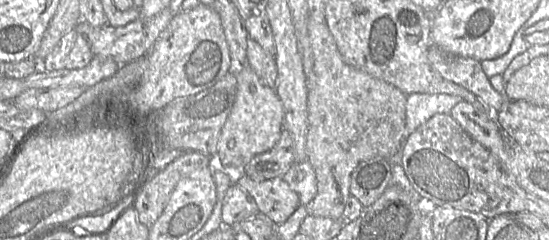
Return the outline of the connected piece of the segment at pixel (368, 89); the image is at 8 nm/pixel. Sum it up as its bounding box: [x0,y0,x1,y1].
[306,19,406,220]

